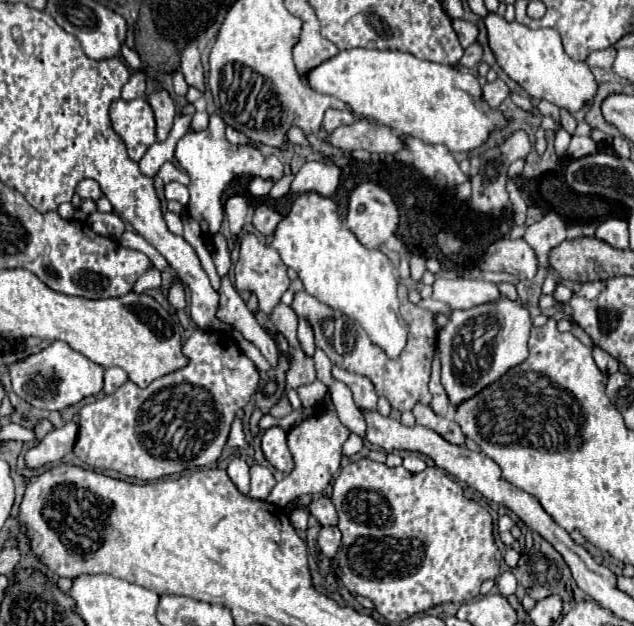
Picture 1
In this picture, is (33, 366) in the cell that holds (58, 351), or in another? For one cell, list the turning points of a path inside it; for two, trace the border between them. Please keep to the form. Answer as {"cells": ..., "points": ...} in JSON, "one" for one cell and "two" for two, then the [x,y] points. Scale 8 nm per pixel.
{"cells":"one","points":[[46,364]]}

